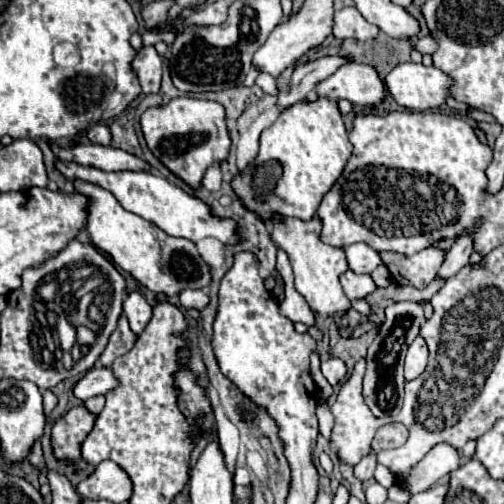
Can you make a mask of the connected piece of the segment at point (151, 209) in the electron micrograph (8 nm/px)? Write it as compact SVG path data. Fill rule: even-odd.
M55 159L55 167L69 181L85 181L85 183L93 183L93 185L99 185L99 187L111 191L127 211L151 221L153 225L163 229L167 235L183 237L183 239L189 239L193 243L197 243L205 237L215 237L225 245L241 243L241 237L239 237L239 231L237 231L239 225L233 219L223 219L223 217L213 215L211 207L205 201L201 201L195 195L185 193L181 187L171 185L167 179L163 179L159 175L145 173L145 171L105 173L101 169L83 167L83 165L61 161L61 159Z

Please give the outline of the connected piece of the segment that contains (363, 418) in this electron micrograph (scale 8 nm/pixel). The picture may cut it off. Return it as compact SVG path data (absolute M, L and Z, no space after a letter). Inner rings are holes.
M361 359L355 365L355 371L343 383L335 405L331 407L331 411L335 415L335 425L333 425L333 431L331 431L329 445L331 445L331 451L339 457L339 461L345 463L345 465L351 465L351 467L355 467L359 463L359 459L370 452L371 442L376 431L386 424L386 417L379 418L374 416L363 399L363 371L365 371L365 359Z

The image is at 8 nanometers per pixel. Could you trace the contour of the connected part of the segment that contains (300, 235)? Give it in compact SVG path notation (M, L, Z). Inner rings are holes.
M273 215L271 241L289 255L289 261L295 273L295 289L305 297L309 307L319 315L331 317L337 311L347 311L351 307L351 301L347 299L347 295L343 295L343 287L339 283L339 275L349 267L347 267L345 251L341 247L325 245L319 239L321 227L323 223L319 217L301 221L301 219L279 219L279 215Z

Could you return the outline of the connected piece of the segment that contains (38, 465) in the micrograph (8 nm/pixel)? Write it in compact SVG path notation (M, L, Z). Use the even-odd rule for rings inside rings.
M40 441L34 443L28 460L39 471L43 471L46 468Z

